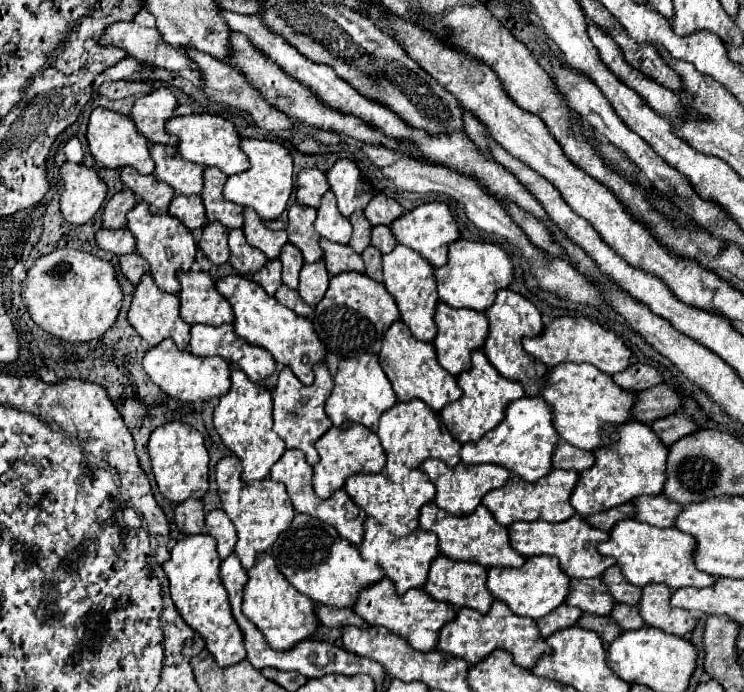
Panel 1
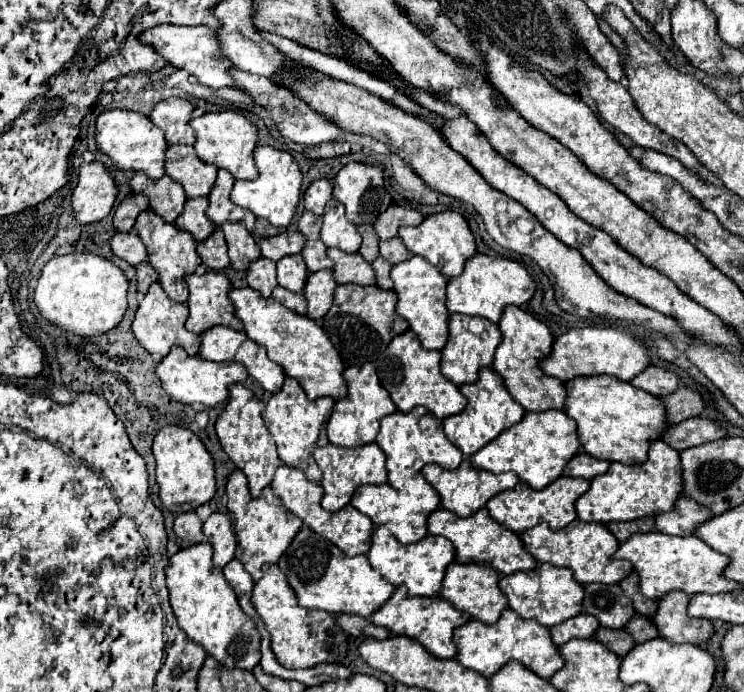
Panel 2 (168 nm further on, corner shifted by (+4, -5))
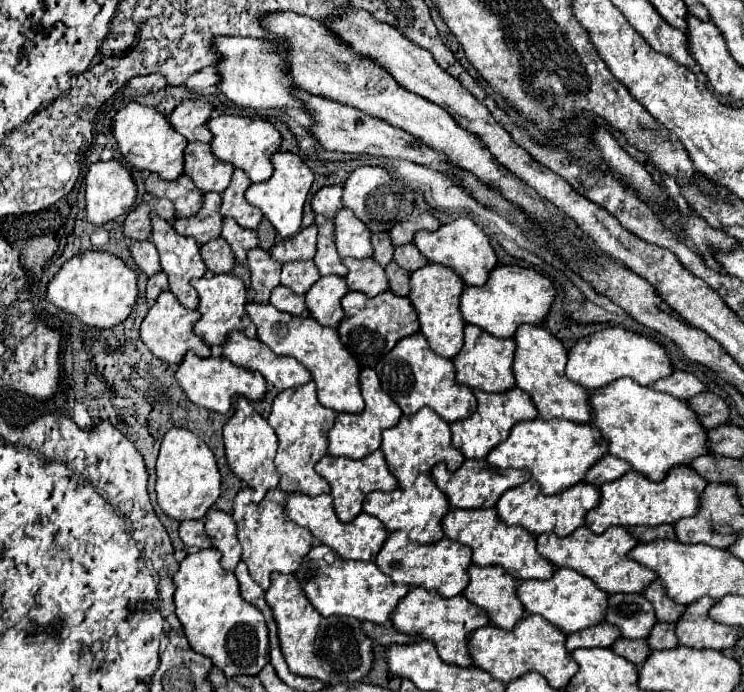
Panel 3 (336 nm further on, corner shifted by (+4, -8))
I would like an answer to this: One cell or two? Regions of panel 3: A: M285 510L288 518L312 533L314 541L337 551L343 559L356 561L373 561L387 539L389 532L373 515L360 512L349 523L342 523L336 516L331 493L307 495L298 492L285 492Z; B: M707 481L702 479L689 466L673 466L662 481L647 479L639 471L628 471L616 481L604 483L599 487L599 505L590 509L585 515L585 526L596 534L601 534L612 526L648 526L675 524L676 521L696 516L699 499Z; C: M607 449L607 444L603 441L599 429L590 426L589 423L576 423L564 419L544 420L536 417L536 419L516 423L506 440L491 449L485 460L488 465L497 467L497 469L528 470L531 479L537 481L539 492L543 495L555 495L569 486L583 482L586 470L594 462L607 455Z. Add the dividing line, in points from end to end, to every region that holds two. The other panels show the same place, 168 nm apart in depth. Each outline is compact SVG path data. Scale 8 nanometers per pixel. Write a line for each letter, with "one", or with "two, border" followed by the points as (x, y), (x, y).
A: one
B: one
C: one

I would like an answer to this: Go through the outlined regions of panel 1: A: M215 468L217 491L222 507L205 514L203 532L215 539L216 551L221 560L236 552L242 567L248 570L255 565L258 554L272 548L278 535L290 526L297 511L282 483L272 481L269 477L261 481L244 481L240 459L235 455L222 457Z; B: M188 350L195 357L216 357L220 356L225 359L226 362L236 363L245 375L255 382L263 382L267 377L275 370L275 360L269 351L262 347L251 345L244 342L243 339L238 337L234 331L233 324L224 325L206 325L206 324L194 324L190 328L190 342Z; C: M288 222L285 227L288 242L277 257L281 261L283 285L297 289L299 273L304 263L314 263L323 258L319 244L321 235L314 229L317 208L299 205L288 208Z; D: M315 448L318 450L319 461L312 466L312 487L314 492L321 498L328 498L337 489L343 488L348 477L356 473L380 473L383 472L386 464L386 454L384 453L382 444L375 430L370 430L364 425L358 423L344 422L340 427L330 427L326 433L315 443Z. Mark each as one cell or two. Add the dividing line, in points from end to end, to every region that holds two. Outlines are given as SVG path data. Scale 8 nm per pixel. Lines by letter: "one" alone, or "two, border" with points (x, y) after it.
A: two, border (221, 507), (231, 520), (236, 531), (235, 551)
B: one
C: two, border (288, 242), (291, 242), (300, 251), (305, 262)
D: one

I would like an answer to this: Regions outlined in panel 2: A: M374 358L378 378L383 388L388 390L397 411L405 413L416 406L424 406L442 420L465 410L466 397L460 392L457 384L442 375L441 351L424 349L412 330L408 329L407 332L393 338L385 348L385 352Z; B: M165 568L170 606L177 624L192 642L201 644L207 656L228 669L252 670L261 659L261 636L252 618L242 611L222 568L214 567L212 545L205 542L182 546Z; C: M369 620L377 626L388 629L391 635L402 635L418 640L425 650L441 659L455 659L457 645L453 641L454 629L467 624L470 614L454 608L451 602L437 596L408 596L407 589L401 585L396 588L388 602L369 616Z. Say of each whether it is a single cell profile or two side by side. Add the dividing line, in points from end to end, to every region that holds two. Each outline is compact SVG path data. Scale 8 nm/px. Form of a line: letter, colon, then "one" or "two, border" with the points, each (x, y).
A: one
B: one
C: one

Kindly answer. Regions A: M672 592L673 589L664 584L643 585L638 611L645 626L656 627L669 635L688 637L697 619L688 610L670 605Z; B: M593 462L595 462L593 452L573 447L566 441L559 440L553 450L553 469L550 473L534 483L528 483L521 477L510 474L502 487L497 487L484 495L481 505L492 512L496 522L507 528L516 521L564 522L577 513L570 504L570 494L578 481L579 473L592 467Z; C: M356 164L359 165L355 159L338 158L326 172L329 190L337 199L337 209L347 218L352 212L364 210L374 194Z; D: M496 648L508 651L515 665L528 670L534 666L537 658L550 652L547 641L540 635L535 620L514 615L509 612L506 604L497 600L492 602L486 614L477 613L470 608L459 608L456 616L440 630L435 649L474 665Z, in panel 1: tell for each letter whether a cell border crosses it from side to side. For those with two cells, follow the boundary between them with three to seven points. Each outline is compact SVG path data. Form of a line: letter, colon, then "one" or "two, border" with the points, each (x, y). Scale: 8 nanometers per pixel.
A: one
B: two, border (553, 468), (573, 469), (578, 474)
C: one
D: one

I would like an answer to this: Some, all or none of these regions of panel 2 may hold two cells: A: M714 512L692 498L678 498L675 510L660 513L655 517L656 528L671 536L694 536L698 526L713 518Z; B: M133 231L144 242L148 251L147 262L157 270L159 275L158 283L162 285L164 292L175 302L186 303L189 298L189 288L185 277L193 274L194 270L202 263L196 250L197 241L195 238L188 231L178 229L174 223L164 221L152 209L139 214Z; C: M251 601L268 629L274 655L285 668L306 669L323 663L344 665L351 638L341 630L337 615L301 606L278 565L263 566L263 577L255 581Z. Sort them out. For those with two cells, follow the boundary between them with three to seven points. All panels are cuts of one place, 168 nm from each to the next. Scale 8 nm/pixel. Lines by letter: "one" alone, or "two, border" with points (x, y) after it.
A: one
B: one
C: one

